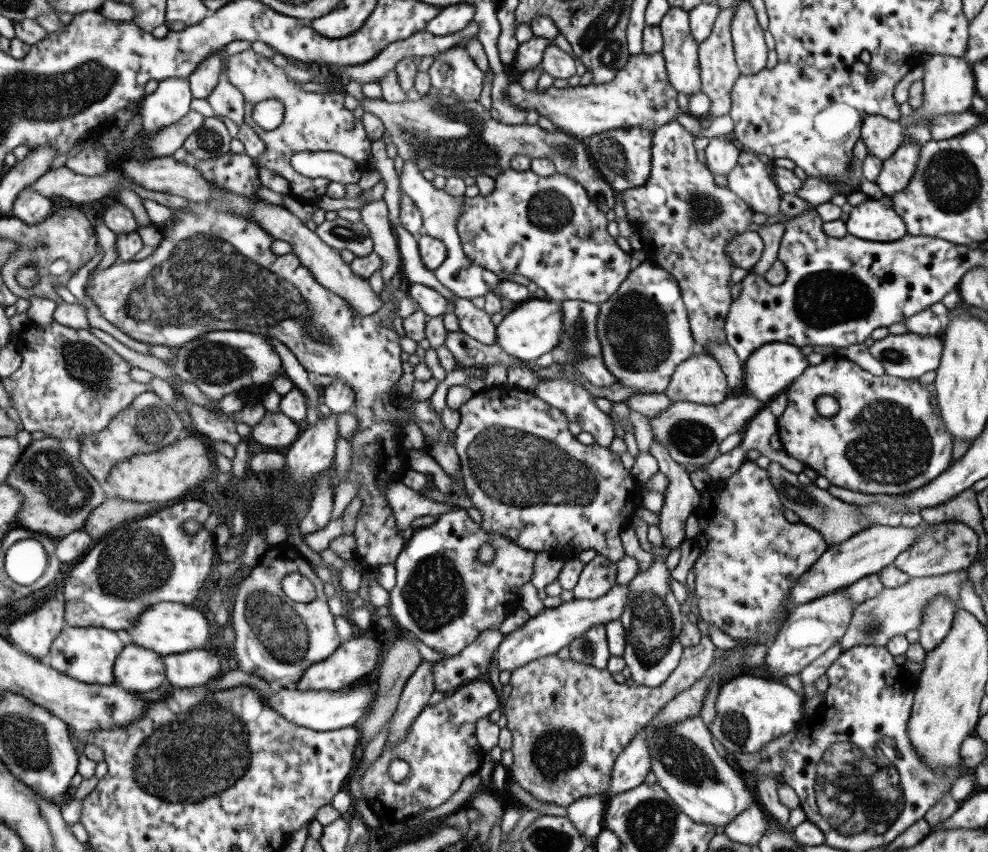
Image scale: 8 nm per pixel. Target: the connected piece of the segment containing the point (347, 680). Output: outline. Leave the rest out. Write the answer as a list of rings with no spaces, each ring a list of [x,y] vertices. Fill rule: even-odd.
[[[354,635],[351,640],[347,640],[347,642],[337,647],[325,660],[307,667],[303,671],[301,678],[296,682],[296,689],[301,691],[340,691],[342,688],[357,684],[367,678],[373,668],[376,668],[375,664],[377,664],[379,649],[379,636],[373,639],[365,636],[356,637]]]

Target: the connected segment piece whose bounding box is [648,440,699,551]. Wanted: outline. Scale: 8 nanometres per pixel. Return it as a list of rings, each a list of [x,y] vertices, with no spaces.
[[[653,440],[650,444],[648,453],[655,458],[658,471],[666,476],[668,483],[666,484],[663,495],[663,504],[660,512],[658,513],[659,524],[658,528],[661,532],[661,538],[663,539],[663,547],[671,550],[677,549],[681,542],[685,539],[685,521],[692,515],[694,509],[699,503],[699,495],[695,488],[689,481],[689,475],[683,469],[683,465],[675,462],[664,449],[662,444]]]

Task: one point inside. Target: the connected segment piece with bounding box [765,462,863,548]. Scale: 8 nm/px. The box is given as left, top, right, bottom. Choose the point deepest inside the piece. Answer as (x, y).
(835, 521)

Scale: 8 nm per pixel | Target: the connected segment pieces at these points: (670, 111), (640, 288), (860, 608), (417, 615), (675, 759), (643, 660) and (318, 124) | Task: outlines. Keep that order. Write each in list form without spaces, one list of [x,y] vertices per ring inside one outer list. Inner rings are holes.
[[[655,54],[629,55],[625,66],[615,72],[613,80],[607,84],[587,84],[587,86],[567,86],[554,88],[549,86],[545,92],[523,90],[518,83],[509,83],[505,97],[509,103],[524,112],[535,110],[538,116],[547,118],[556,129],[582,141],[594,134],[606,130],[641,127],[652,132],[661,125],[675,120],[683,110],[677,109],[677,92],[667,82],[663,56]]]
[[[645,260],[634,266],[618,289],[605,302],[598,304],[596,316],[596,335],[600,346],[600,359],[616,382],[634,388],[637,392],[651,394],[663,393],[670,381],[675,367],[698,351],[692,339],[688,318],[674,276],[663,267]]]
[[[961,569],[935,577],[911,577],[901,587],[883,588],[873,598],[856,605],[847,630],[837,644],[843,651],[851,649],[853,646],[885,647],[892,637],[904,636],[909,630],[915,630],[921,622],[924,606],[929,605],[929,602],[935,597],[949,597],[954,602],[955,612],[961,607],[958,601],[960,586],[963,586],[963,582],[967,579],[967,570]]]
[[[464,508],[449,510],[432,519],[428,526],[412,534],[396,556],[395,585],[388,591],[387,607],[389,616],[397,626],[445,658],[459,654],[478,638],[482,630],[498,628],[503,619],[518,606],[519,587],[529,582],[536,554],[515,546],[507,538],[485,533],[480,524],[469,518]],[[491,541],[494,541],[496,551],[493,562],[479,563],[479,548]]]
[[[695,715],[674,725],[666,726],[666,729],[657,729],[650,736],[647,748],[650,754],[650,771],[655,776],[656,784],[667,793],[673,804],[693,822],[715,828],[716,826],[724,827],[736,814],[739,814],[739,811],[746,809],[747,805],[755,800],[742,780],[741,771],[732,764],[729,758],[719,757],[711,745],[711,738],[701,717]]]
[[[655,557],[648,570],[637,572],[628,583],[626,605],[619,616],[625,635],[623,658],[635,685],[646,687],[659,686],[677,666],[683,648],[677,642],[682,627],[679,613],[680,601],[672,589],[670,572],[665,567],[665,558]]]
[[[245,50],[238,54],[229,55],[227,59],[227,82],[235,86],[243,98],[244,117],[242,122],[251,127],[251,130],[263,141],[264,149],[261,156],[253,163],[260,170],[271,171],[281,175],[288,182],[288,190],[303,201],[315,202],[324,195],[324,188],[329,182],[326,178],[307,179],[295,173],[289,159],[297,152],[329,151],[337,152],[345,158],[362,166],[370,157],[370,140],[351,111],[343,107],[343,94],[317,92],[303,92],[301,84],[283,75],[283,71],[274,66],[267,56],[261,57],[253,50]],[[264,99],[279,100],[284,107],[282,121],[273,130],[263,130],[251,120],[252,108],[257,102]]]

